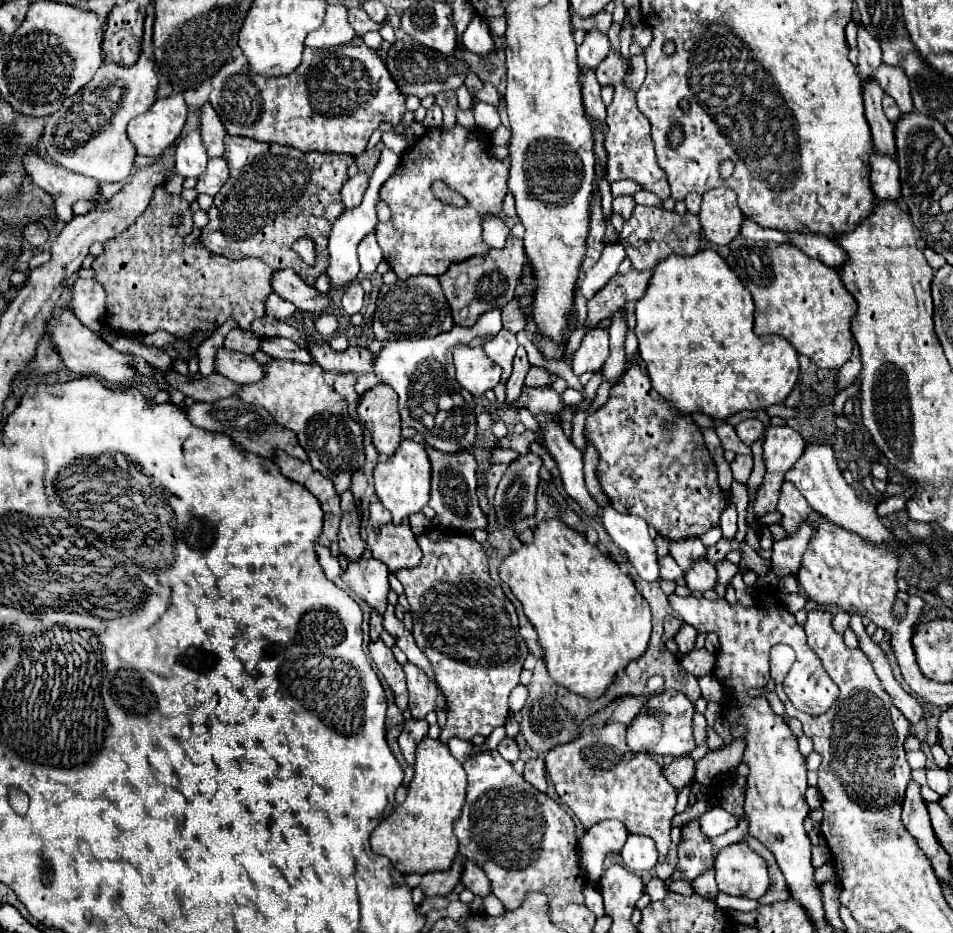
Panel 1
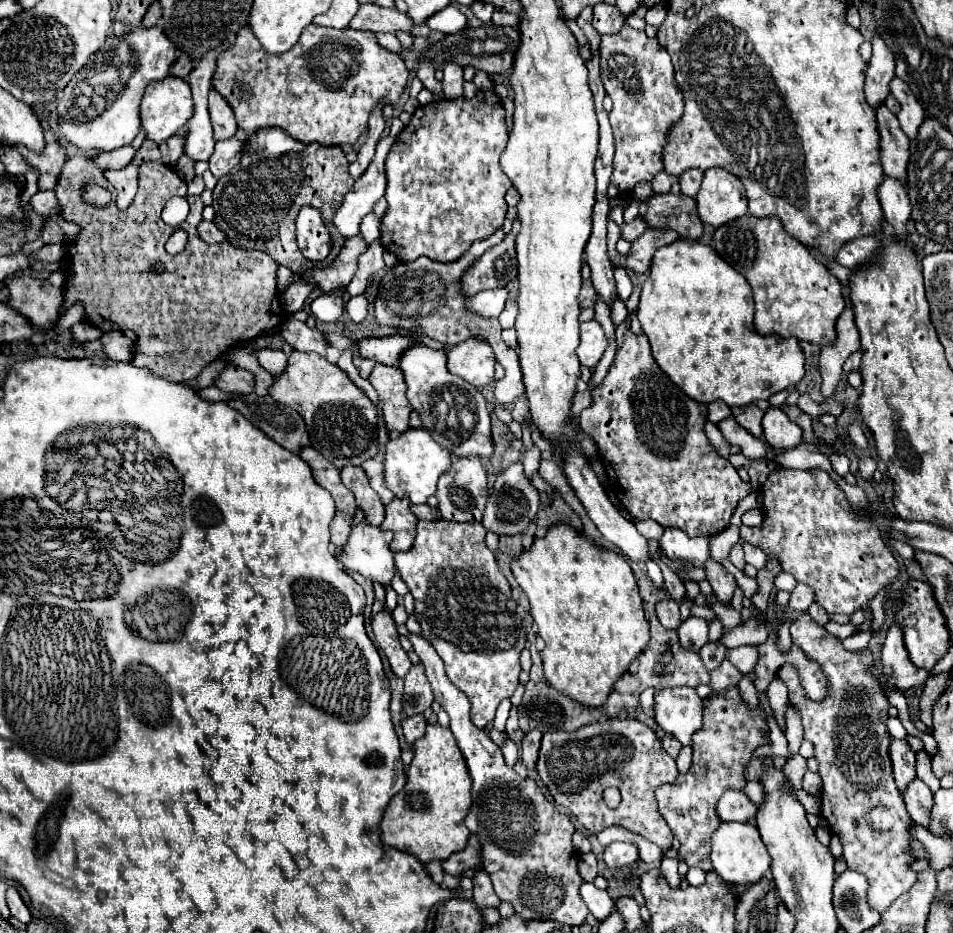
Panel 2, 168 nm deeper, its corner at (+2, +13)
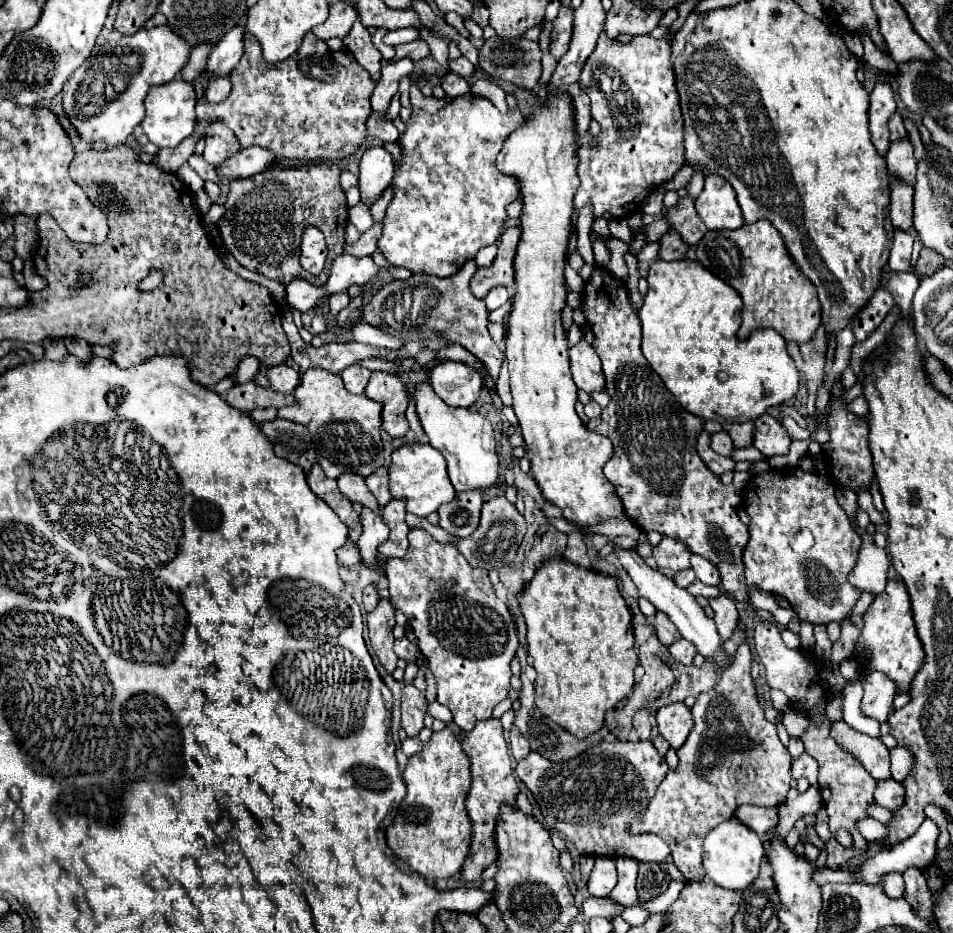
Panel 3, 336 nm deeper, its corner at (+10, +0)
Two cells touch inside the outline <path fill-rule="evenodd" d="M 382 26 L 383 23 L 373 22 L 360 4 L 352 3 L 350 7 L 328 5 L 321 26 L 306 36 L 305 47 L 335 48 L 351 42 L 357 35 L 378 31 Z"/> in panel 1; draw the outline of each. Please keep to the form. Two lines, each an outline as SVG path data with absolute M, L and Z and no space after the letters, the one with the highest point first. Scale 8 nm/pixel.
M352 3L347 7L347 18L358 37L369 31L378 31L383 26L383 23L373 22L360 4Z
M328 5L321 26L306 36L305 47L335 48L351 42L356 36L356 31L348 22L347 7Z

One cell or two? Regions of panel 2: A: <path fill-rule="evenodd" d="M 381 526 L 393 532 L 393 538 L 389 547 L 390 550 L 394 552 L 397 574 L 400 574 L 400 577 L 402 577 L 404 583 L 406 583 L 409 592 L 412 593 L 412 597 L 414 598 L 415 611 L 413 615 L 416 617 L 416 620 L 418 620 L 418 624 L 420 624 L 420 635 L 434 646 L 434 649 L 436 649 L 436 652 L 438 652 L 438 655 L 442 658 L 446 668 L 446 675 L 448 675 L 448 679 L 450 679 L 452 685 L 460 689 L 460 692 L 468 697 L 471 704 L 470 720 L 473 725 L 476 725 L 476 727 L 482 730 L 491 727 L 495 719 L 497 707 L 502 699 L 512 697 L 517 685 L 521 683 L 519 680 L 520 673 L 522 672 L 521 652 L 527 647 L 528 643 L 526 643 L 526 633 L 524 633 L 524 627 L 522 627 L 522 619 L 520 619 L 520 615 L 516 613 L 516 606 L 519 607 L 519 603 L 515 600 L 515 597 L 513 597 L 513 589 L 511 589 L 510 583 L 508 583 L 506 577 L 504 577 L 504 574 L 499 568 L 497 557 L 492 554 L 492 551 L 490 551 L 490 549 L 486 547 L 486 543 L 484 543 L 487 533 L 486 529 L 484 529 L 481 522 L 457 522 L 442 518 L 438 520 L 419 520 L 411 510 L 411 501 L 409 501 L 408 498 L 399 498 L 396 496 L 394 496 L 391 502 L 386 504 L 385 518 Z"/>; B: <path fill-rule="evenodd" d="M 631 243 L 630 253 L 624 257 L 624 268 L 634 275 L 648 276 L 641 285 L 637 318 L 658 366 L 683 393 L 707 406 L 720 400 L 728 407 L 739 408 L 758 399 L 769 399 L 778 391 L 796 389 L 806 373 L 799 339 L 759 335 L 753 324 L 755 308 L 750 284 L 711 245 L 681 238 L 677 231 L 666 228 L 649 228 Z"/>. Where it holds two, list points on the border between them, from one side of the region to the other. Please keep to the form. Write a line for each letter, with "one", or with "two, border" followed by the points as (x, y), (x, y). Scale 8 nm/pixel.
A: two, border (419, 520), (415, 525), (415, 537), (411, 546), (405, 551), (394, 553)
B: two, border (681, 239), (662, 246), (651, 258), (647, 273)

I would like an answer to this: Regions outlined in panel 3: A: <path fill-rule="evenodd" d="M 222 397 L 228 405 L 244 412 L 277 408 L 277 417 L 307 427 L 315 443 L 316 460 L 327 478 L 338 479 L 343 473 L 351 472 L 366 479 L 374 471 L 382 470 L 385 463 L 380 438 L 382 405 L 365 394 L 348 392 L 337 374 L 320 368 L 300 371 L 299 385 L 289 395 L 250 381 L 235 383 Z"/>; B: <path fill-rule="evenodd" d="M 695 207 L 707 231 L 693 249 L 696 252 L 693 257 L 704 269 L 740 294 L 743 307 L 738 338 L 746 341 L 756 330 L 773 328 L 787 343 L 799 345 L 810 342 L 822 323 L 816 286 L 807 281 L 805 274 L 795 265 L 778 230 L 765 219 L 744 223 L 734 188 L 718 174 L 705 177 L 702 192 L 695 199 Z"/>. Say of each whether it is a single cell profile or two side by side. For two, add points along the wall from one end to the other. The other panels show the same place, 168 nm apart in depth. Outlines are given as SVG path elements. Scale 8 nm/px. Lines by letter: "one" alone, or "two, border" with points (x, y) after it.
A: two, border (292, 393), (295, 400), (294, 403), (277, 409)
B: two, border (744, 223), (732, 229), (707, 230)

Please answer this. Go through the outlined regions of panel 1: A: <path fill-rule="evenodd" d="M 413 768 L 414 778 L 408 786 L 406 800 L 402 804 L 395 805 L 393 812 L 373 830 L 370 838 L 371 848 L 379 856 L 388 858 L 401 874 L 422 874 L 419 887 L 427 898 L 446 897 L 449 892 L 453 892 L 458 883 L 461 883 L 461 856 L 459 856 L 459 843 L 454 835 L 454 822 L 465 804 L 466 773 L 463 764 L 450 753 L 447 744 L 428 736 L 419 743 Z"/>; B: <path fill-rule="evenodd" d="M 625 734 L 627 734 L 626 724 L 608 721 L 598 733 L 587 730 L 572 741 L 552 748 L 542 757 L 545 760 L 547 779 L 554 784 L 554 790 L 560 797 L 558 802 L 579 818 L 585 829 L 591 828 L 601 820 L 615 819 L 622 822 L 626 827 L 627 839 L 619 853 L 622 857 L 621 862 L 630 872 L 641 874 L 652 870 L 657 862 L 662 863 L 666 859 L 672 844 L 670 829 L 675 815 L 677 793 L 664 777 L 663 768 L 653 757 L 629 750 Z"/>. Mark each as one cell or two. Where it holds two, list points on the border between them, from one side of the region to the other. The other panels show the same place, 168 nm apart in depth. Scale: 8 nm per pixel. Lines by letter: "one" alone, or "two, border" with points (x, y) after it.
A: two, border (458, 856), (446, 869), (427, 871), (423, 875)
B: two, border (627, 833), (648, 835), (655, 843), (659, 861)

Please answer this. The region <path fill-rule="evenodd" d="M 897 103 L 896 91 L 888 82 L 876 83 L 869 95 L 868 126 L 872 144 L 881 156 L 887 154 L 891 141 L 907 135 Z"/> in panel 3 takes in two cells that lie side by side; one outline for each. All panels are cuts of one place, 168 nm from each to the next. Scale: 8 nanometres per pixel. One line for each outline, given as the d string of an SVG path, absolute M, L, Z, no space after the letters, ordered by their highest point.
M879 81L869 95L868 126L871 141L881 156L887 154L891 143L888 119L899 110L896 91L888 82Z
M899 110L895 111L894 115L891 116L891 119L888 119L887 125L891 141L902 139L905 135L907 135L903 119L904 118Z

